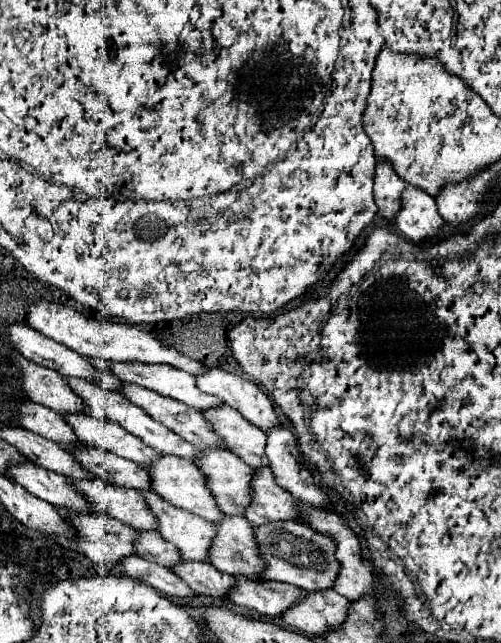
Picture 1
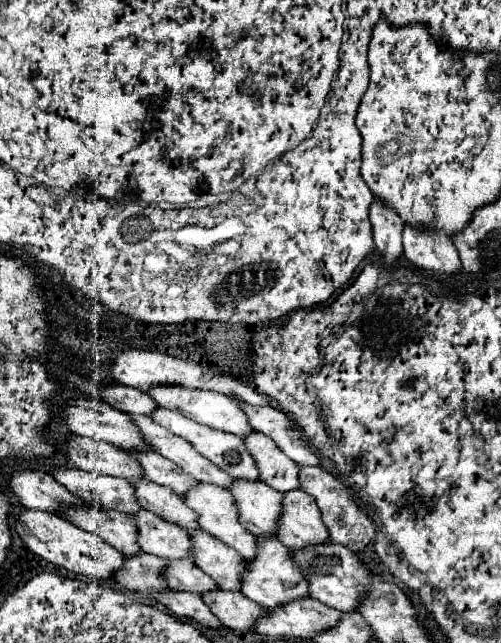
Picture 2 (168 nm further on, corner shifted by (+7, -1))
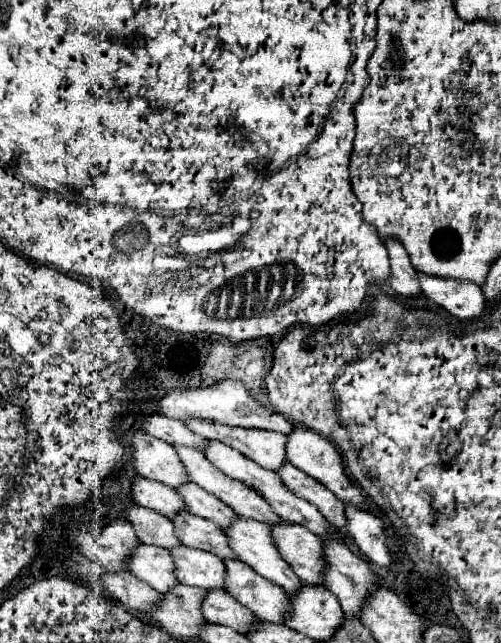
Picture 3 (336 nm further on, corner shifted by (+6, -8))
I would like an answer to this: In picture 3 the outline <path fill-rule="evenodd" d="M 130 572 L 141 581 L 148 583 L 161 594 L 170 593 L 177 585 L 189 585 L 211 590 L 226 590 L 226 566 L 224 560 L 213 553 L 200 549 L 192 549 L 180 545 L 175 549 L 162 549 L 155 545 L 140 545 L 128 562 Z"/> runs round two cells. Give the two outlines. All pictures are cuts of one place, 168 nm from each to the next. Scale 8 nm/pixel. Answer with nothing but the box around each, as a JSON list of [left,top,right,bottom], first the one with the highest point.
[[128,544,180,594],[170,544,226,592]]

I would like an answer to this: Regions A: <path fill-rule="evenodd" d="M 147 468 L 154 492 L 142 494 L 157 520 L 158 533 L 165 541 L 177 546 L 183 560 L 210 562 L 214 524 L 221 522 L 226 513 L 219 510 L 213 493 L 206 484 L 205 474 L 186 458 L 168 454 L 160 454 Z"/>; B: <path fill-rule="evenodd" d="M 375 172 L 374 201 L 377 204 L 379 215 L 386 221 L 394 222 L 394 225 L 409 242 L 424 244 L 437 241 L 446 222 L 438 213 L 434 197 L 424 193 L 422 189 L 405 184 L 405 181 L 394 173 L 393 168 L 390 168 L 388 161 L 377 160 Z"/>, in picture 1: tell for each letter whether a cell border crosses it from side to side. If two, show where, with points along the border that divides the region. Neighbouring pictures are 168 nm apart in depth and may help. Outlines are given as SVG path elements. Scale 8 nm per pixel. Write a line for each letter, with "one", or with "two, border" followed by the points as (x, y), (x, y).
A: two, border (153, 492), (164, 500), (189, 510), (213, 524)
B: two, border (406, 184), (400, 198), (401, 205), (393, 216), (394, 221)

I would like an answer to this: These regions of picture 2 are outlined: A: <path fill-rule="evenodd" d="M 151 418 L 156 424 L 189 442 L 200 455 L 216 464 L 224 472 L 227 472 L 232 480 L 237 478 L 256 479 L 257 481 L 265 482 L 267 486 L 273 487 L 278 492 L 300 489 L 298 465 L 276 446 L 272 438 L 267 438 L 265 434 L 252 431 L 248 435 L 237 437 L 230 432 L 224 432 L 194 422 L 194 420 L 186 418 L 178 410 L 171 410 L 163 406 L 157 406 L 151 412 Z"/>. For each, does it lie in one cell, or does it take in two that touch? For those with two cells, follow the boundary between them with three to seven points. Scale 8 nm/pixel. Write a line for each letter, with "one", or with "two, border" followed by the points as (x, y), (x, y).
A: two, border (241, 437), (240, 441), (253, 460), (259, 480)

